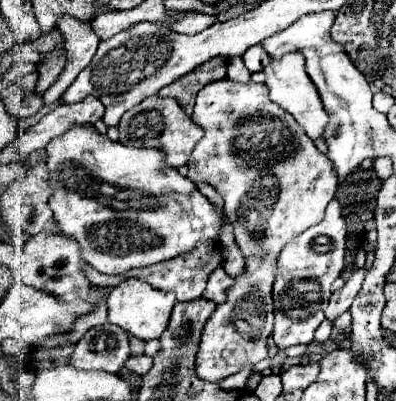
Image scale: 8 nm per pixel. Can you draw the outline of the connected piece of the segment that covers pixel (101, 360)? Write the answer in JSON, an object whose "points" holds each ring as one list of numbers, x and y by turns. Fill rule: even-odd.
{"points":[[103,323,89,329,77,343,71,365,77,369,101,369,119,373,131,357,129,333,119,325]]}

